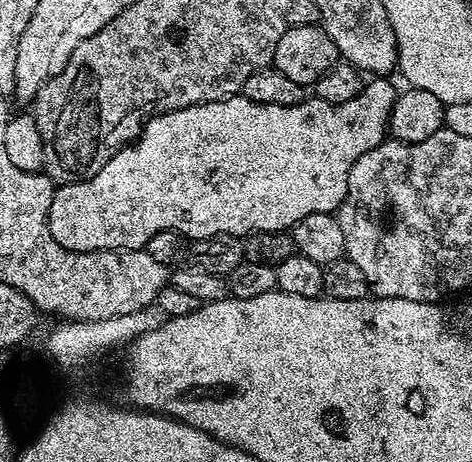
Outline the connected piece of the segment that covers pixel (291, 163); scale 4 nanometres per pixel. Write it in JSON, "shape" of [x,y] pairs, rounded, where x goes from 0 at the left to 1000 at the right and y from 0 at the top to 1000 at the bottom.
{"shape":[[[790,169],[790,173],[767,188],[765,199],[744,221],[725,225],[703,225],[684,221],[669,212],[648,212],[633,225],[617,229],[591,229],[589,225],[544,225],[536,216],[525,216],[521,208],[508,203],[485,208],[477,216],[458,216],[436,225],[415,225],[388,238],[350,242],[343,251],[328,251],[307,266],[299,279],[297,294],[273,314],[271,320],[256,323],[210,368],[210,377],[191,381],[176,390],[138,394],[114,413],[108,455],[104,457],[104,496],[133,532],[153,545],[201,545],[208,541],[263,541],[267,537],[305,539],[311,522],[328,506],[345,498],[371,496],[383,502],[403,522],[436,519],[441,511],[506,511],[521,513],[532,502],[602,502],[617,498],[650,463],[669,459],[712,461],[714,452],[731,433],[735,420],[735,394],[744,377],[744,359],[778,333],[794,316],[803,316],[818,301],[824,279],[824,251],[831,232],[843,212],[843,193],[833,193],[833,182],[824,169]]]}

